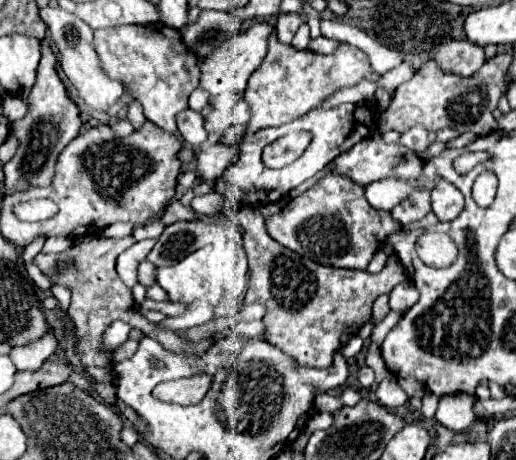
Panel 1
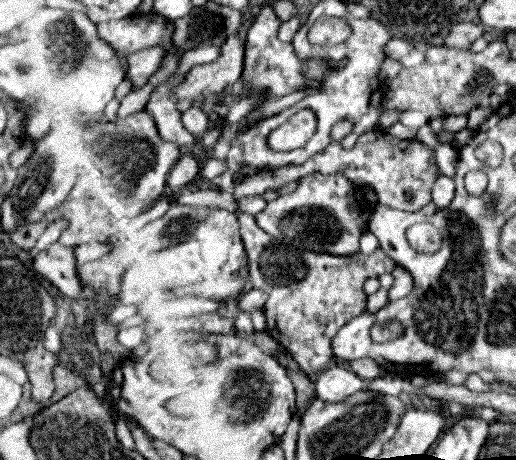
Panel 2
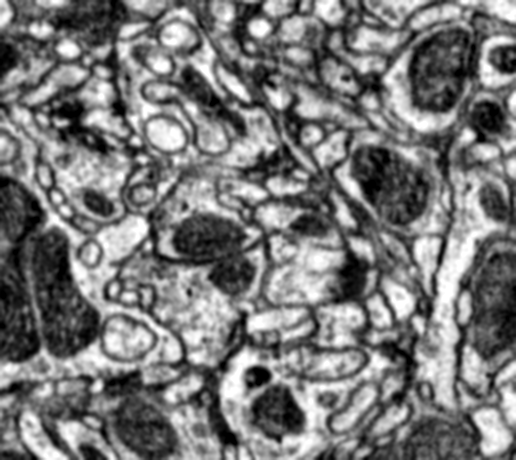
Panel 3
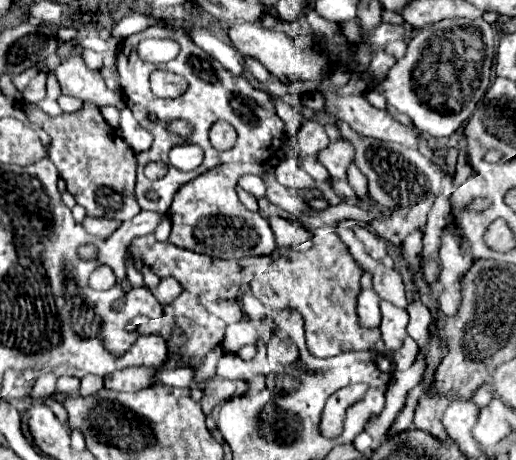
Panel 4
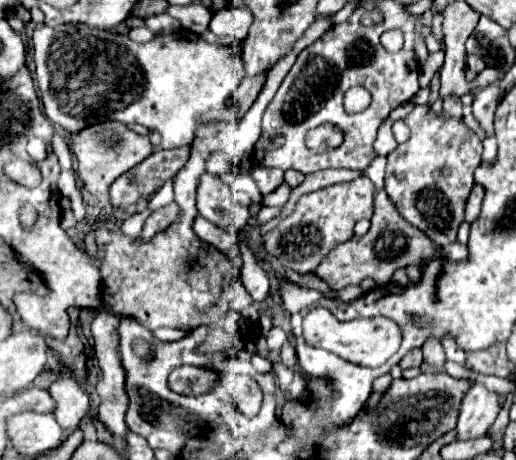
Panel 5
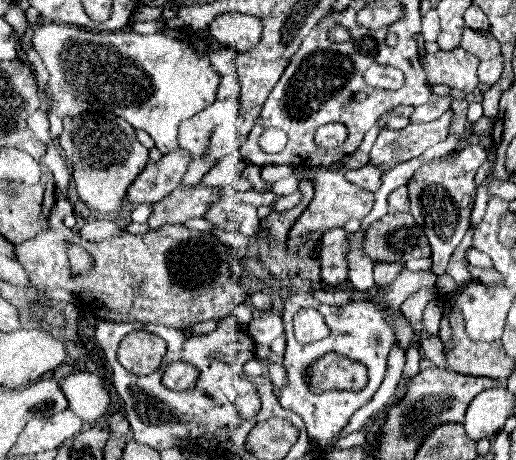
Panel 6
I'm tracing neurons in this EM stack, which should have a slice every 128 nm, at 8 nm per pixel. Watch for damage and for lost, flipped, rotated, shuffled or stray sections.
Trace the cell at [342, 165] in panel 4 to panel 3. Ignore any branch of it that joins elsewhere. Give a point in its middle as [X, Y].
[331, 151]

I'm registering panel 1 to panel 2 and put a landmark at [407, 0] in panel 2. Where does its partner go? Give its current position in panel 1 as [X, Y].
[411, 9]

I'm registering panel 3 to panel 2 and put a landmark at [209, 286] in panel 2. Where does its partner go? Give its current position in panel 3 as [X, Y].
[301, 296]

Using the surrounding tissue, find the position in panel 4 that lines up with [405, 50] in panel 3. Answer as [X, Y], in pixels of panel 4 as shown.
[418, 45]

